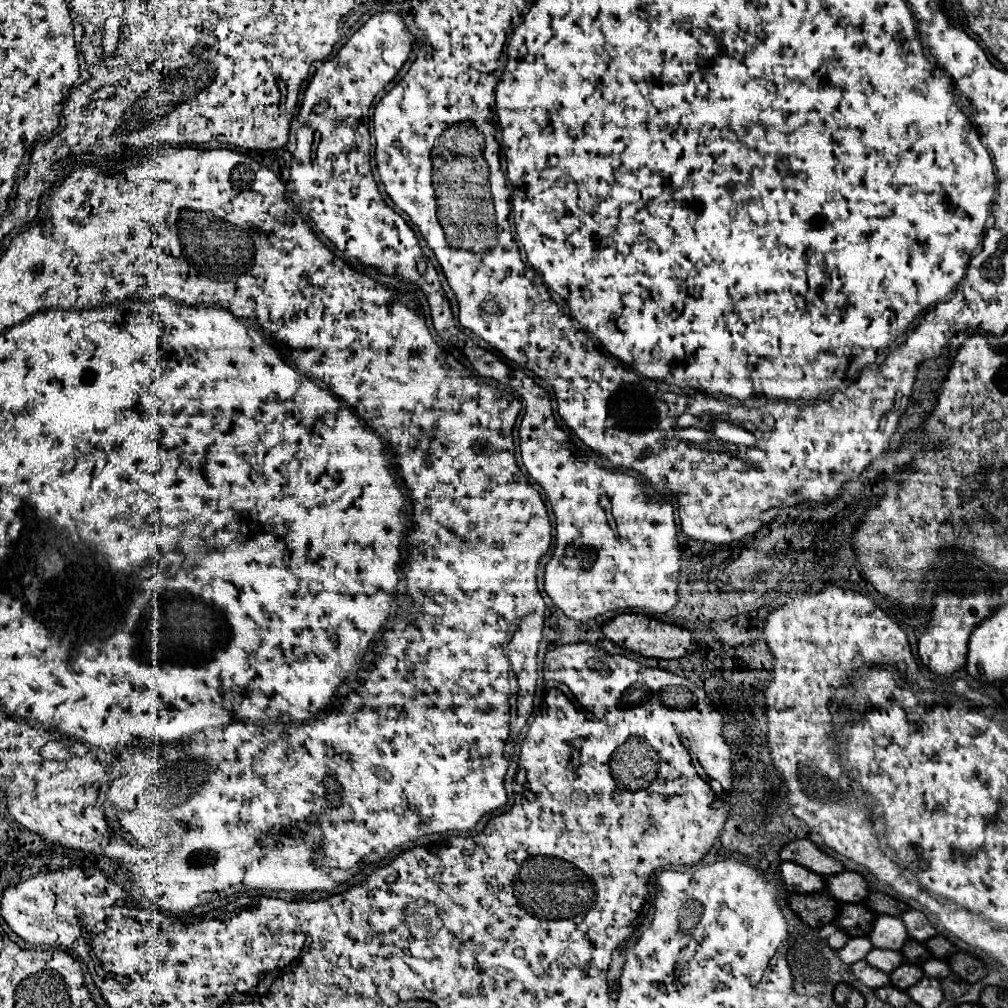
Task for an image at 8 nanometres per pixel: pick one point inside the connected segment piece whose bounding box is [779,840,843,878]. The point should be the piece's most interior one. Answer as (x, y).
(804, 852)

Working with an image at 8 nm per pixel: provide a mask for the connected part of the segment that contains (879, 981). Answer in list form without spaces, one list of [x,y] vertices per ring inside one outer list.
[[[865,960],[855,962],[855,964],[851,966],[851,972],[853,972],[853,976],[855,976],[859,982],[863,982],[863,984],[869,986],[869,988],[881,988],[881,986],[887,986],[887,984],[889,984],[889,976],[887,976],[885,972],[881,972],[881,970],[871,968]]]

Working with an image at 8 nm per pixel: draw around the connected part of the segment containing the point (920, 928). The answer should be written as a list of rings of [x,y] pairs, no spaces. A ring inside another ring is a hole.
[[[909,910],[901,916],[901,920],[905,922],[907,934],[909,938],[917,940],[917,942],[927,942],[931,936],[935,936],[935,928],[929,924],[929,920],[919,912],[919,910]]]

